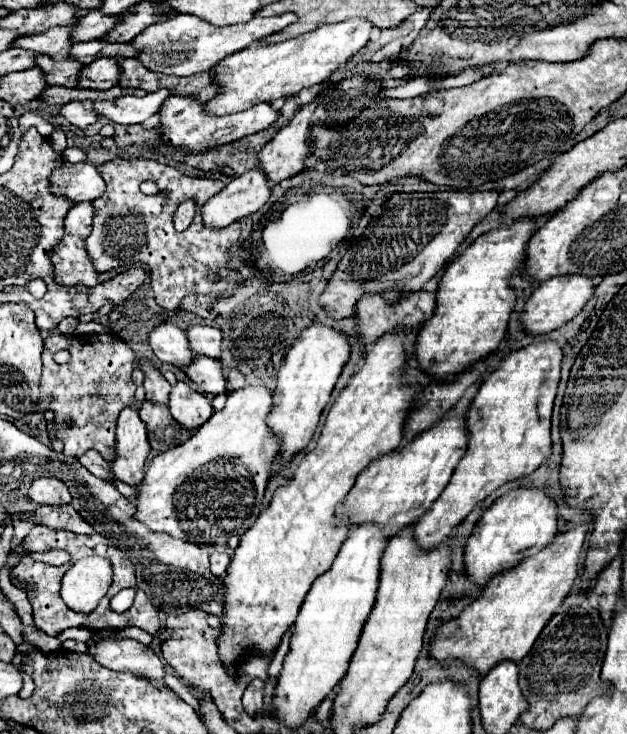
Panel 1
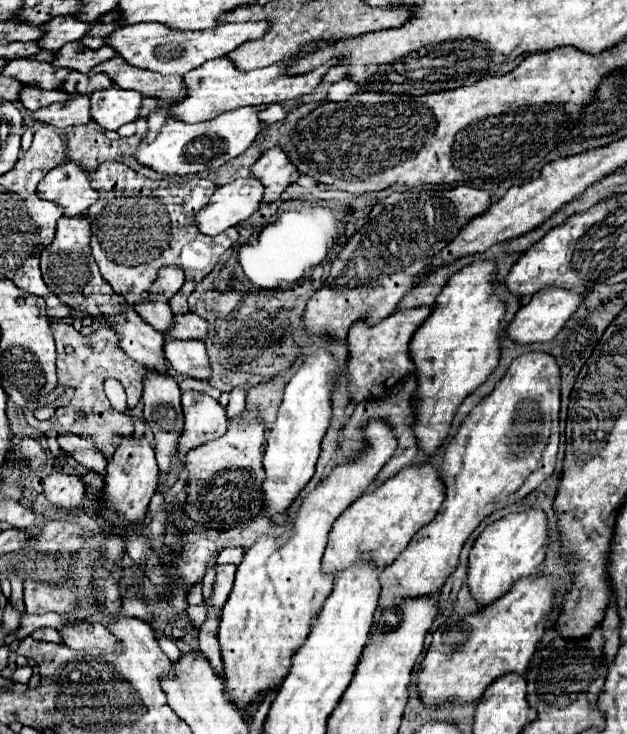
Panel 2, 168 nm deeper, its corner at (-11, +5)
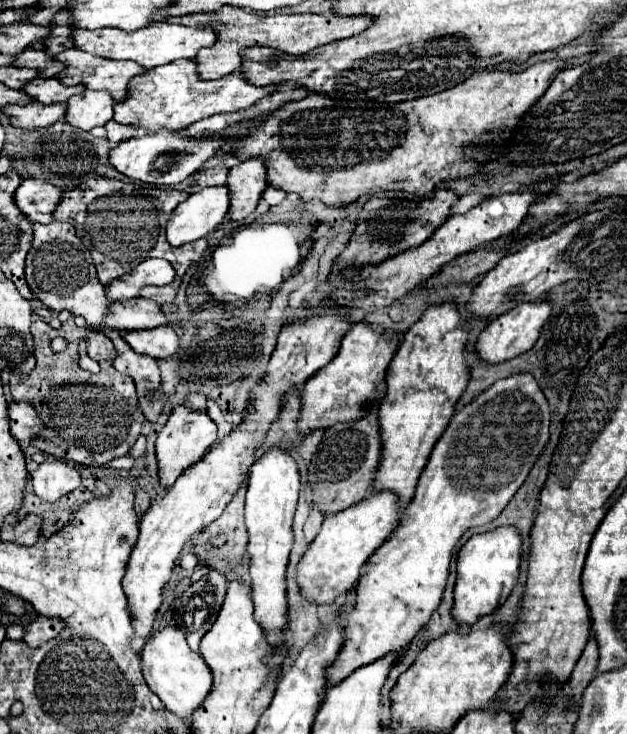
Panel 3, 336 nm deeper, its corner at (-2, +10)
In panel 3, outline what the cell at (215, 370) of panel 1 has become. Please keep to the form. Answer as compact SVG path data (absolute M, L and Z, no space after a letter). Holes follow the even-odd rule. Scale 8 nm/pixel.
M160 326L154 330L132 330L124 334L124 340L138 354L146 354L156 360L172 358L180 348L180 338L170 326Z

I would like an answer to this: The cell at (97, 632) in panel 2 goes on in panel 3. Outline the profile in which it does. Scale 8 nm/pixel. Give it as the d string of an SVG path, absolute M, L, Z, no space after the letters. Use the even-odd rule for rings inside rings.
M38 616L32 624L26 626L26 634L24 634L24 640L36 648L56 636L60 636L60 632L66 628L66 620L62 618L48 618L48 616Z

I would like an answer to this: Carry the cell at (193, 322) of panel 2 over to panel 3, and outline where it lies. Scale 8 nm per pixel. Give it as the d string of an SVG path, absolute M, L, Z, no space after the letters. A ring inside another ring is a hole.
M136 298L134 302L114 302L114 314L106 318L106 324L116 330L148 330L166 326L168 318L154 300Z

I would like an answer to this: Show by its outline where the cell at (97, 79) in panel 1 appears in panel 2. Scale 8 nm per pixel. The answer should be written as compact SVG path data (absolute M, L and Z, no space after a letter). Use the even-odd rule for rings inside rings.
M71 71L71 75L67 75L67 83L63 83L63 91L75 91L75 93L81 93L81 95L91 95L93 91L109 89L111 85L113 85L111 79L103 73L83 75L83 73Z

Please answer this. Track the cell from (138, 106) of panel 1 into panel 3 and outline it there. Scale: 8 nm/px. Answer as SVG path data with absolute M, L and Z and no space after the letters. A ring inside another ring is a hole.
M84 90L80 96L72 96L66 104L68 110L64 120L76 128L92 130L112 120L116 100L108 90Z

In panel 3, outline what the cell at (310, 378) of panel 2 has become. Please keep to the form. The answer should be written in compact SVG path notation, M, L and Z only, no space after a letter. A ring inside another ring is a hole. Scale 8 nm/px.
M284 444L264 452L250 468L250 482L246 494L246 526L248 526L248 556L250 556L250 584L254 598L254 616L270 630L270 638L278 638L278 630L286 626L286 564L292 548L292 518L298 502L300 472L296 460Z

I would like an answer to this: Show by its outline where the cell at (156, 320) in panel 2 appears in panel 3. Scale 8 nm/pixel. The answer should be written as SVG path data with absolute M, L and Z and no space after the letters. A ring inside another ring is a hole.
M150 258L140 262L130 274L124 274L122 278L118 278L118 282L112 282L108 288L108 294L112 300L118 302L128 302L132 298L140 296L140 290L146 284L152 284L154 280L148 278L150 274L156 274L154 270L174 270L172 264L168 260L160 260L160 258Z

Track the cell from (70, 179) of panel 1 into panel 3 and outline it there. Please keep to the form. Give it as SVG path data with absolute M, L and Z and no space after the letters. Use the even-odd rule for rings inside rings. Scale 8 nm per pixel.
M26 178L16 194L14 200L18 202L20 210L28 214L32 222L48 224L54 220L54 210L62 202L64 190L52 186L46 180L36 180L36 178Z

